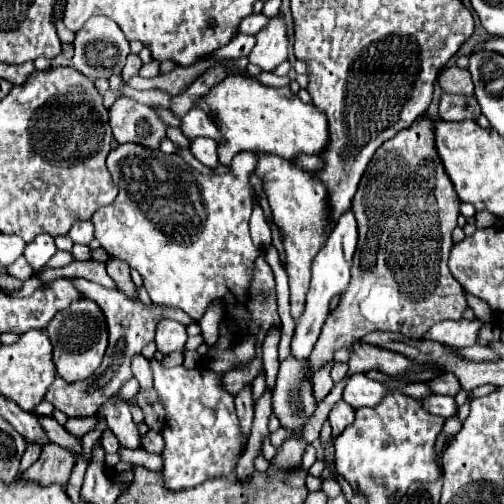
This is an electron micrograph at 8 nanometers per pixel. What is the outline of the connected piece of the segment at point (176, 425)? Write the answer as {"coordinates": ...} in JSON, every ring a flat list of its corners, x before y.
{"coordinates":[[156,358,150,360,150,368,154,372,154,388,166,408,166,426,162,430,166,440,166,448,162,452,162,476,166,488,194,488,210,478,232,474,236,470,242,442,234,412,234,398,222,388,222,374,208,368,164,368]]}

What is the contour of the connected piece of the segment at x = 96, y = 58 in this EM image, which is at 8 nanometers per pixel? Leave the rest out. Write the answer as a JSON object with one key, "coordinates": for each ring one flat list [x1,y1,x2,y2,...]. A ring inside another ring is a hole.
{"coordinates":[[92,16,90,20,86,20,86,24,76,32,74,48,76,50,74,50,72,66,92,80,110,78,112,74,120,74,124,68,124,62,130,54,130,42,126,40,126,36,118,28,118,24,114,20,110,20,108,16]]}

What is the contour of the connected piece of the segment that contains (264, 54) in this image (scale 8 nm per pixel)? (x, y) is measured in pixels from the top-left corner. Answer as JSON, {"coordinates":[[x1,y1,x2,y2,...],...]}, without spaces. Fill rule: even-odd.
{"coordinates":[[280,16,272,18,270,24,256,36,256,46,250,52,248,60,258,64,264,72,274,72,278,64,282,64,288,56,288,38,286,24]]}

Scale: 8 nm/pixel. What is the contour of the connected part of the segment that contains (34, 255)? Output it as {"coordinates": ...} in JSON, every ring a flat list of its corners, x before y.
{"coordinates":[[38,234,24,248,24,258,34,270,40,270,54,254,56,254,56,248,54,248,54,238,50,234]]}

